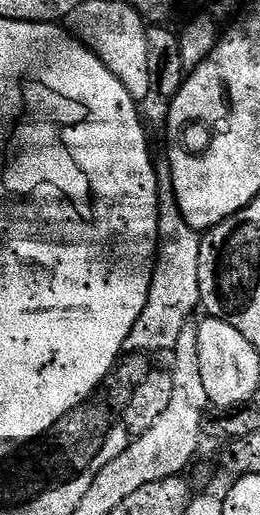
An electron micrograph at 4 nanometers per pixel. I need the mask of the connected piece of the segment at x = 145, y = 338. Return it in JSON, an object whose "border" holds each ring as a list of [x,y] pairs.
{"border":[[[169,174],[160,175],[157,182],[159,195],[159,250],[155,253],[155,269],[151,275],[149,298],[141,318],[133,322],[129,338],[125,338],[125,352],[155,352],[167,354],[174,349],[181,330],[188,325],[187,318],[194,308],[200,307],[199,283],[197,282],[197,261],[201,258],[201,236],[181,214],[173,190],[173,178]]]}

